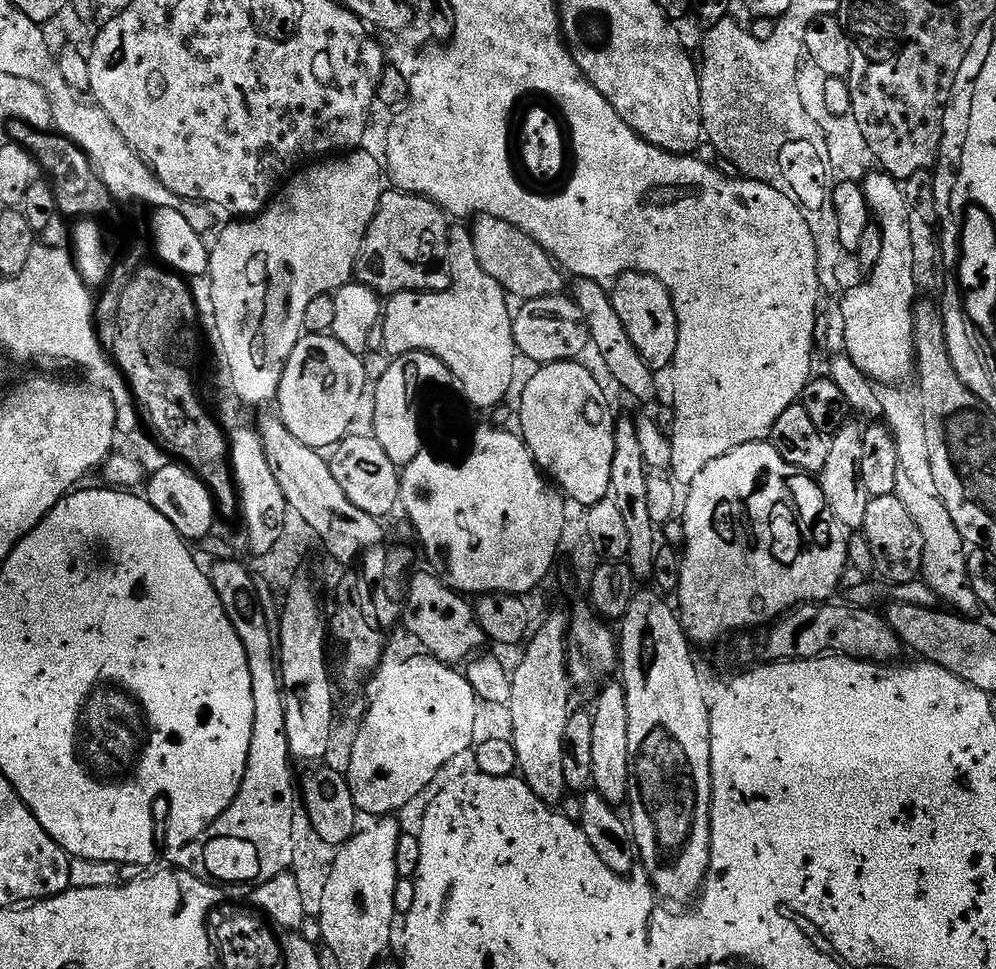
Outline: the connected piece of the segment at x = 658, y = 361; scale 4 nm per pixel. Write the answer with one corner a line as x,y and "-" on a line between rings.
623,272
615,277
610,295
614,310
618,310
618,318
622,318
622,326
626,326
626,334
630,334
630,342
642,354
642,358
648,363
649,368
672,368
672,359
676,357
678,340
680,338
680,326
676,303
672,300
670,290
657,276
651,276
645,272

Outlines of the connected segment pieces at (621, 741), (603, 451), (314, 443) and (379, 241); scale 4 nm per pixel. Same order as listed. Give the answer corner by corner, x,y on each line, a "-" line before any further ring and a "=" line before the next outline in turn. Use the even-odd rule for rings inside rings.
608,682
603,685
596,708
592,712
594,722
594,774
592,782
594,791
606,802
620,806
628,799
628,779
632,777
630,766
630,710
626,706
626,694
623,683
=
580,362
545,364
535,371
520,396
519,435
527,442
541,472
551,477
571,503
591,506
609,499
617,417
612,416
603,386
=
331,334
301,336
294,346
294,354
286,362
280,389
275,403
280,404
280,421
306,446
317,450
331,449
353,431
352,423
360,412
360,403
365,403
364,361
359,355
336,340
=
399,190
385,191
380,198
376,217
370,222
360,256
356,260
355,279
373,291
391,298
397,292
447,292
452,287
448,259
450,220
444,209
425,196

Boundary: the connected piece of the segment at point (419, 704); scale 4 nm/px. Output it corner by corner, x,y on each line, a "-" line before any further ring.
419,654
417,656
410,657
409,660
402,661
401,666
390,670
389,672
383,673
379,678
380,689
376,692
376,697
372,700
372,705
368,708
368,713
364,716
364,721
361,722
360,728
355,733
355,740
352,744
352,757
350,758
350,768
347,774
348,785
350,786
350,794
354,798
357,809
361,813
364,812
368,818
388,818
393,814
399,814
401,810
406,806
412,798
417,797
418,794
422,793
432,782
434,782
441,775
439,773
451,762
455,756
460,756
464,751
473,747
474,741
476,740
475,730
477,723
477,707
478,699
471,688
471,684
468,681
463,671
455,672
451,663
437,660
435,656
431,654

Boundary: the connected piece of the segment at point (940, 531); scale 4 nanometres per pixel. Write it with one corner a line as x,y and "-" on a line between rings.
901,475
898,495
904,501
906,507
911,508
912,517
922,530
924,535
924,556
921,568
923,579
926,578
928,584
923,584
923,579
917,578
905,584
892,584
891,599
897,604
909,604
910,606
920,606
936,608
936,593
948,603
957,613
964,616
972,616
980,603
969,584
968,578
968,558
966,541
962,539
952,519
950,512
944,504
940,503
940,498
936,494
926,494
926,490
914,486
910,478

